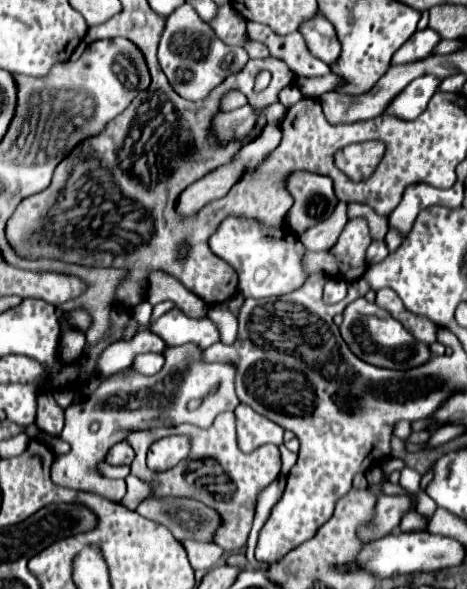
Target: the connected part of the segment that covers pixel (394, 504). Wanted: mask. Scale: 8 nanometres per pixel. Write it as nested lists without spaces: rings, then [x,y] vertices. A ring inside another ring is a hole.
[[[380,495],[376,505],[376,517],[372,523],[360,527],[362,541],[376,541],[398,529],[402,517],[414,509],[410,495]]]

